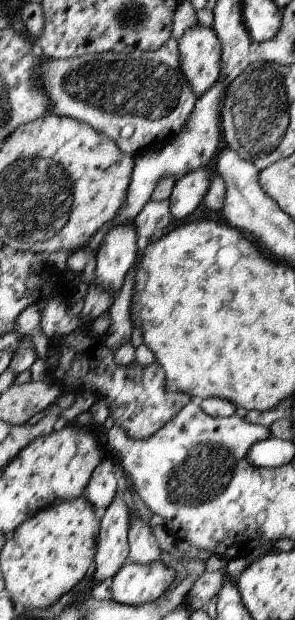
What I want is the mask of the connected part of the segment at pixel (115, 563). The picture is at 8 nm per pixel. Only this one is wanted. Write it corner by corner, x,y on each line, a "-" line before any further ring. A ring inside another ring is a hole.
122,474
120,491
117,492
116,499
112,500
111,506
102,515
101,534
94,564
94,575
100,582
111,580
123,567
125,558
131,556
128,543
128,532
131,530
129,508
121,498
125,488
130,488
130,484

